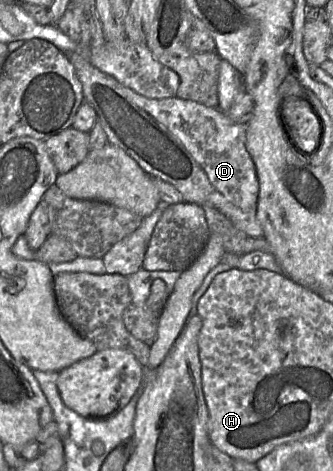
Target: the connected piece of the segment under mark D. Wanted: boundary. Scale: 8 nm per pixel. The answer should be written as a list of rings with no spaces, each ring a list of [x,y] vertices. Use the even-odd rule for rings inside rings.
[[[78,52],[67,55],[81,82],[84,101],[95,109],[97,122],[106,134],[107,143],[126,152],[153,178],[172,185],[181,193],[183,202],[212,207],[248,236],[265,240],[256,216],[259,182],[255,164],[246,147],[247,125],[235,123],[220,109],[207,107],[196,101],[176,97],[146,98],[93,67]]]

